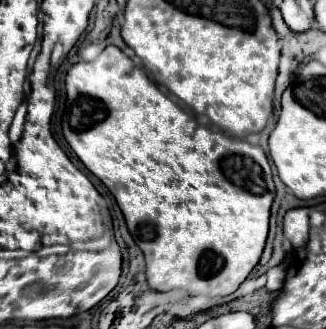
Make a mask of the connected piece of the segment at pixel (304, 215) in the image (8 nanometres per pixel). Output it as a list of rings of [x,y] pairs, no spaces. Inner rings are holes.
[[[292,208],[284,214],[284,236],[294,248],[302,248],[308,242],[308,212],[310,208]]]

